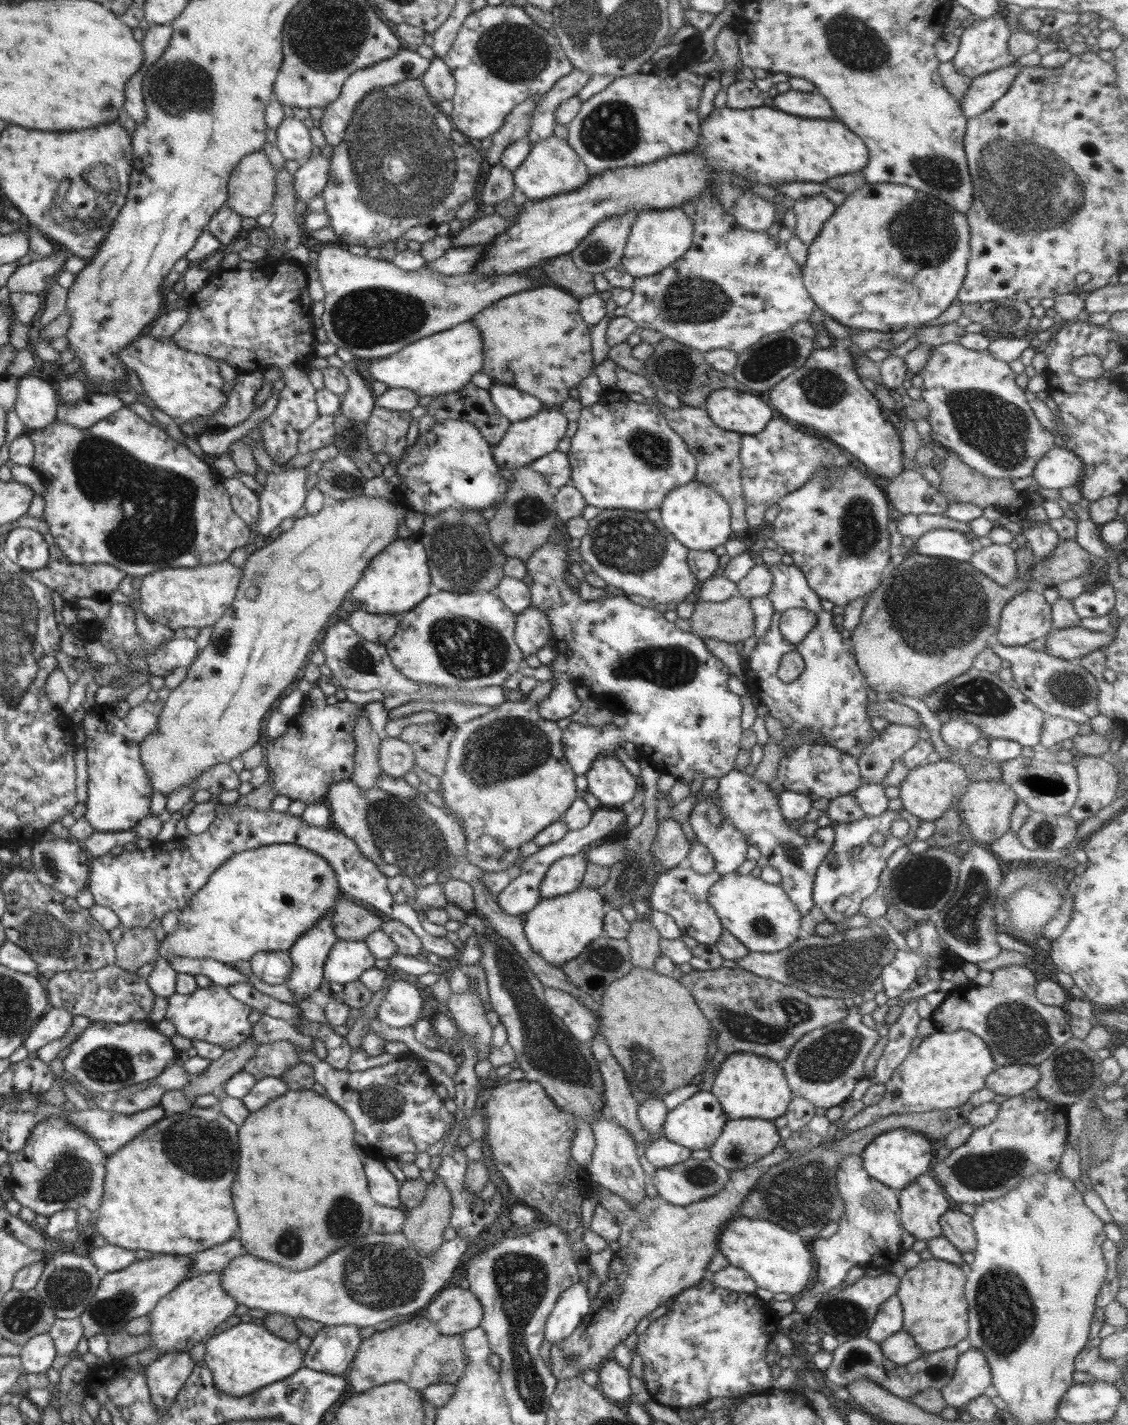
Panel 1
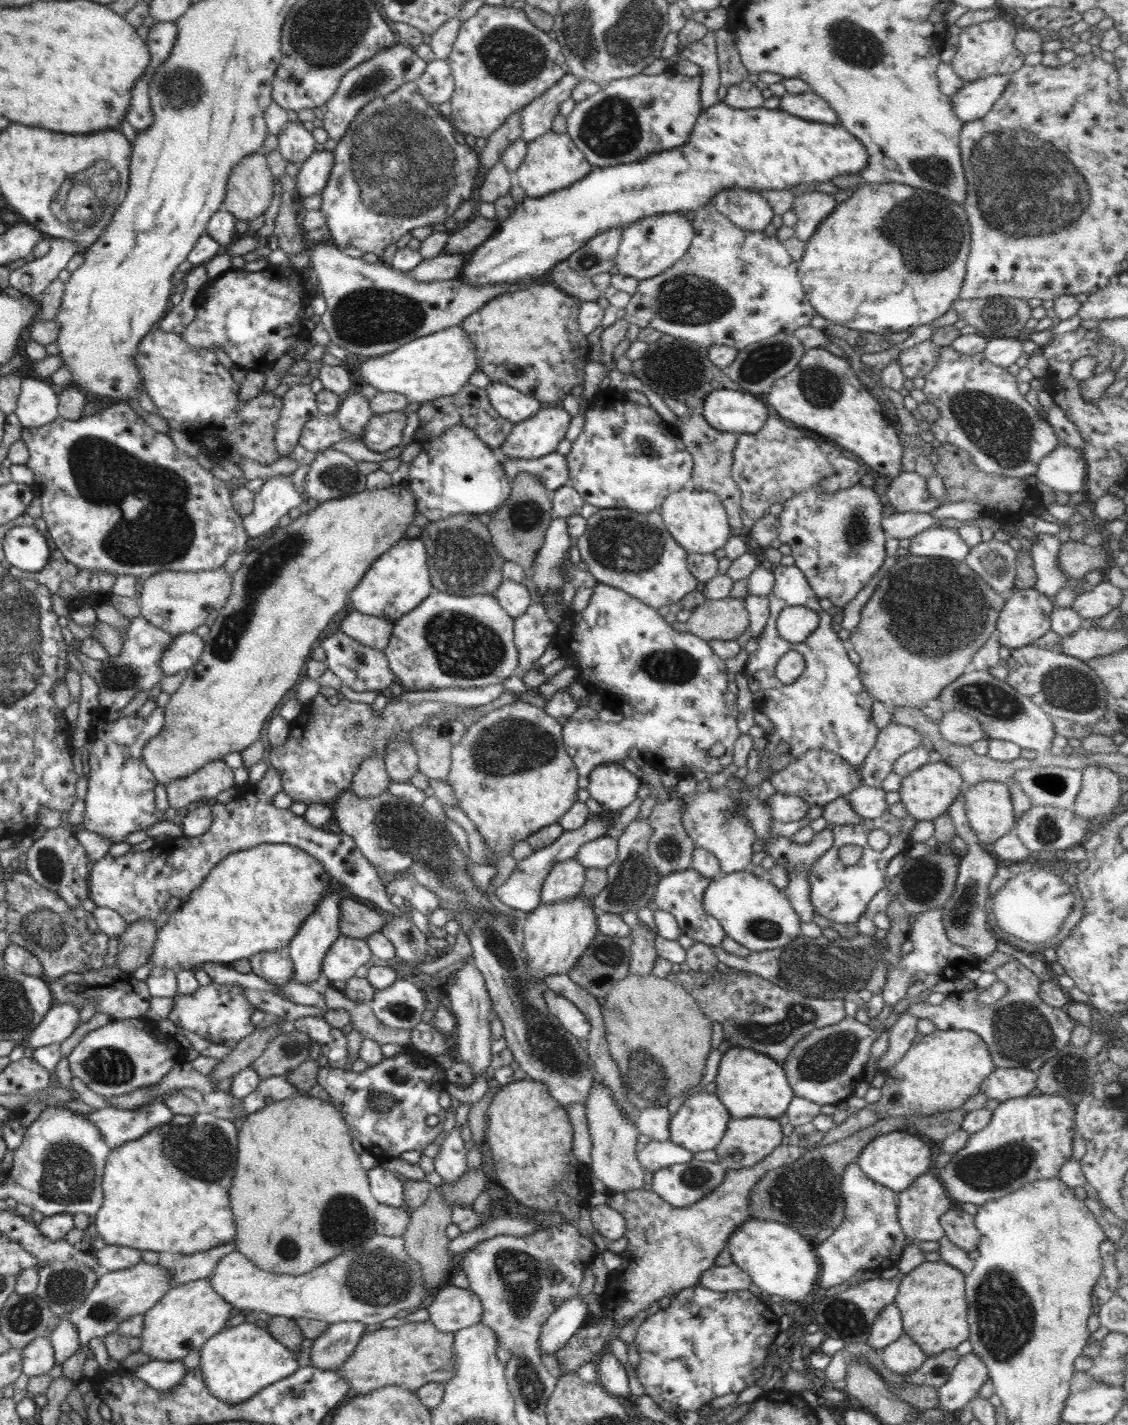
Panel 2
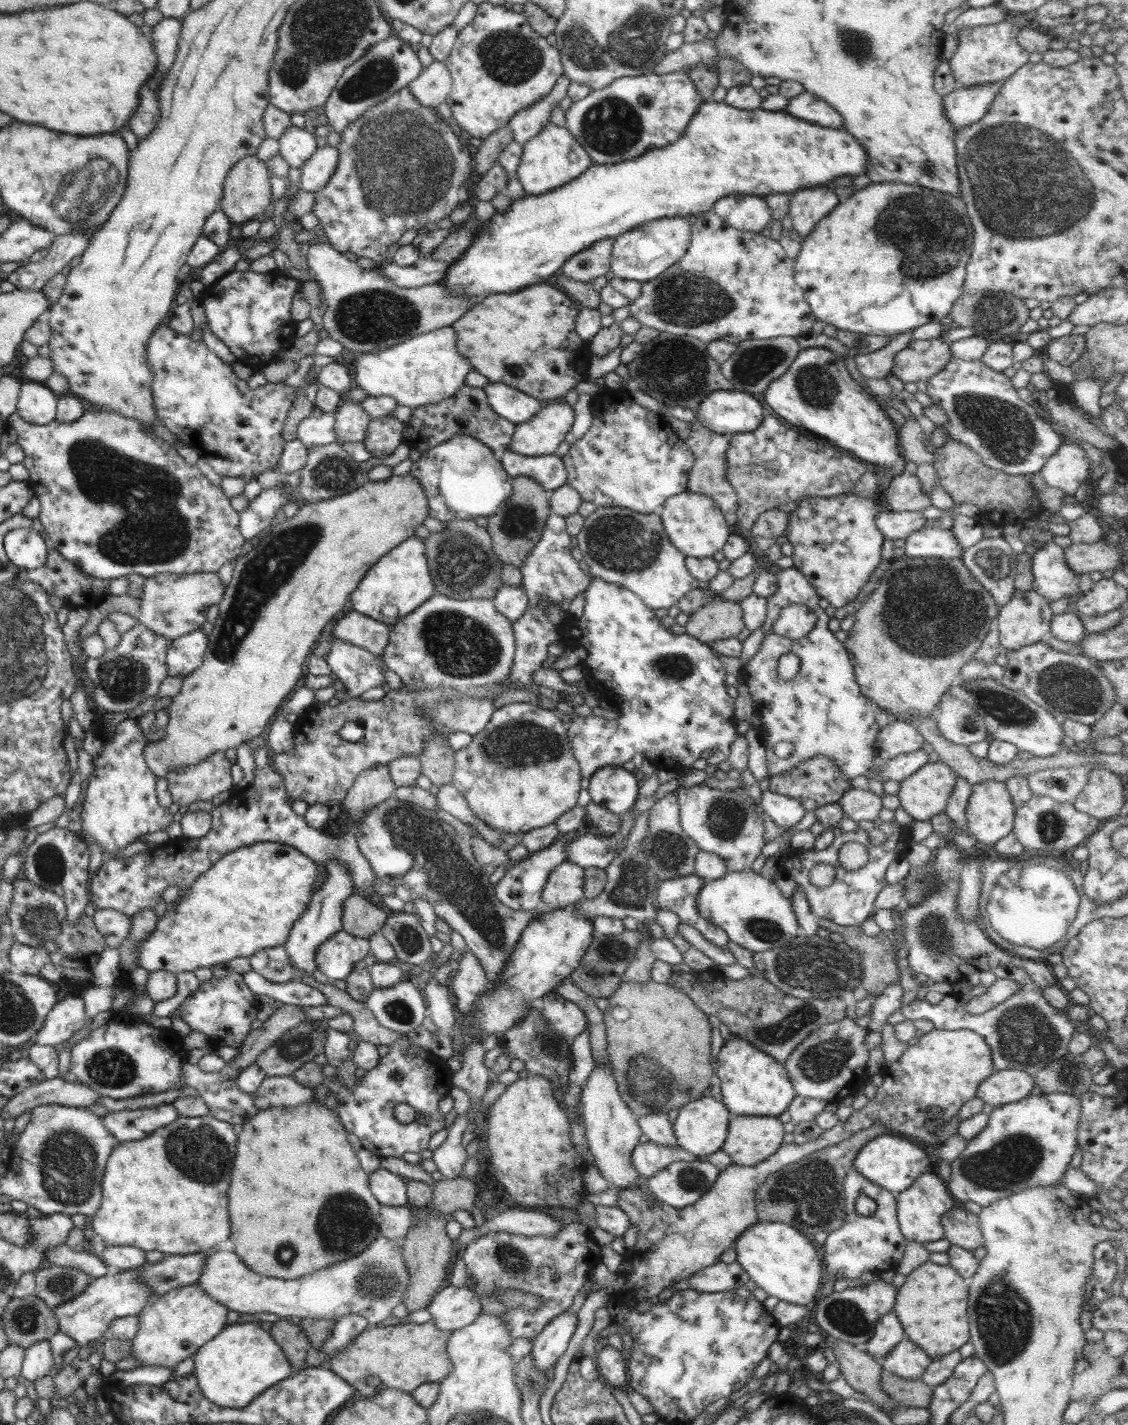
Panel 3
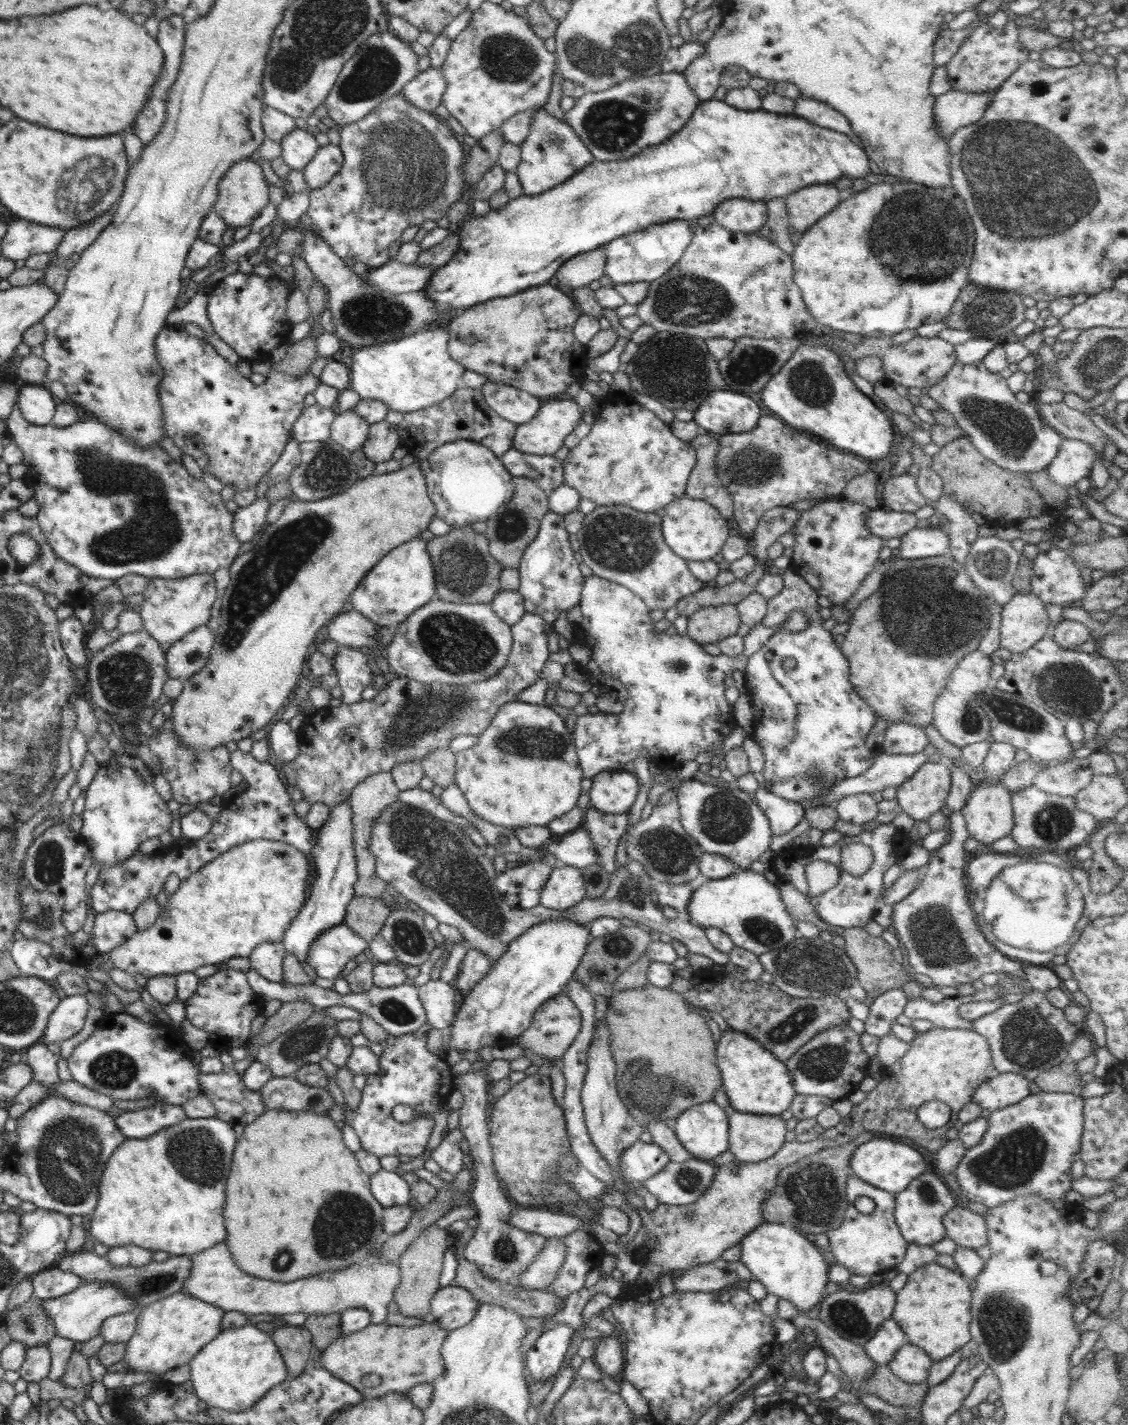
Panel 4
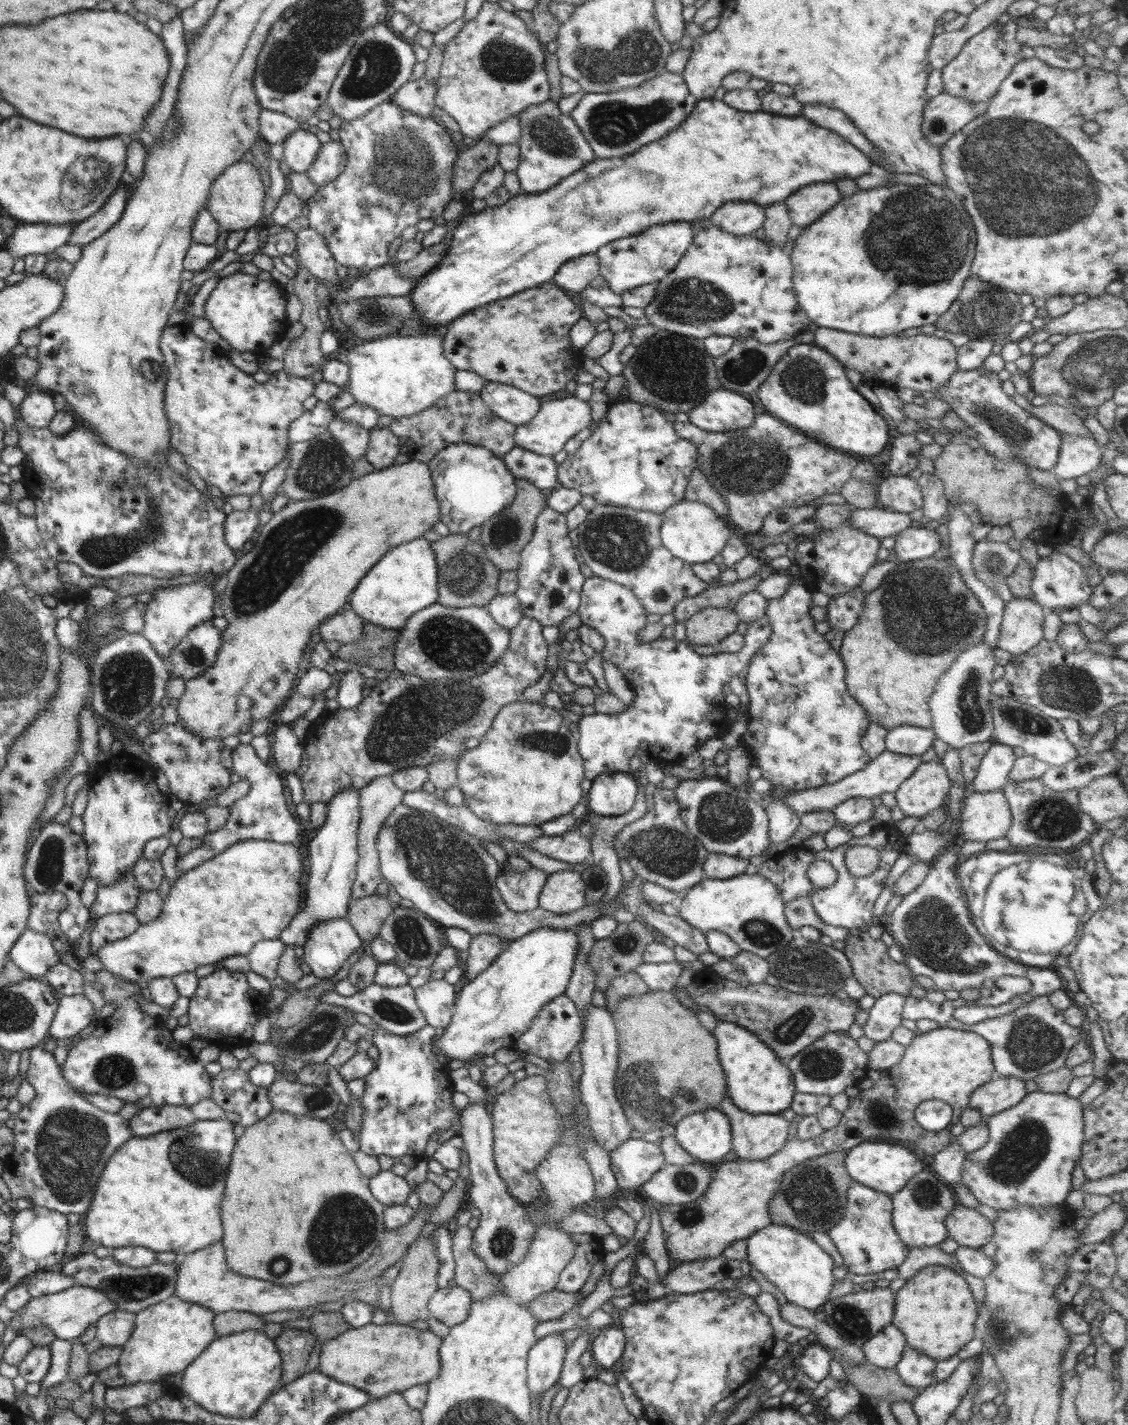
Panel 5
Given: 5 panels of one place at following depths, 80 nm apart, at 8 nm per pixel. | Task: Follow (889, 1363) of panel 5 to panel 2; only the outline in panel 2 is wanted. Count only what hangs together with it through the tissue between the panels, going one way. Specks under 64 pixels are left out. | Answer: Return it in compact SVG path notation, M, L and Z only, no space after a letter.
M896 1303L886 1305L874 1319L867 1343L875 1352L883 1351L891 1342L898 1340L902 1334L902 1316Z

